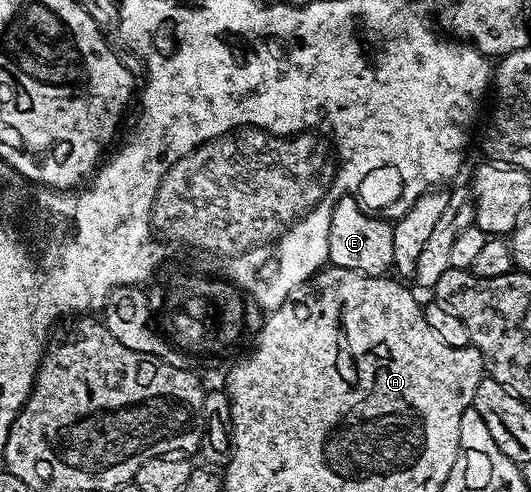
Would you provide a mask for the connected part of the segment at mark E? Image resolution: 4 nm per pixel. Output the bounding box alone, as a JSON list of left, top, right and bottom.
[328,196,393,277]

